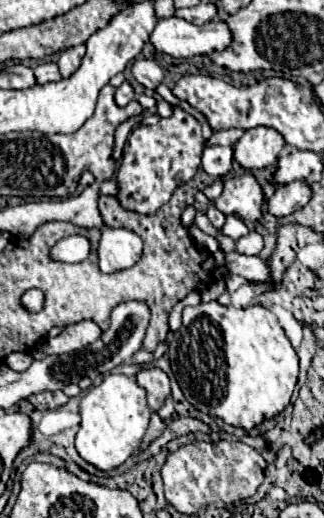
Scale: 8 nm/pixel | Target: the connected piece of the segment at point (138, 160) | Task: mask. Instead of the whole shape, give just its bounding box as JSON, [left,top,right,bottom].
[117,106,203,214]

